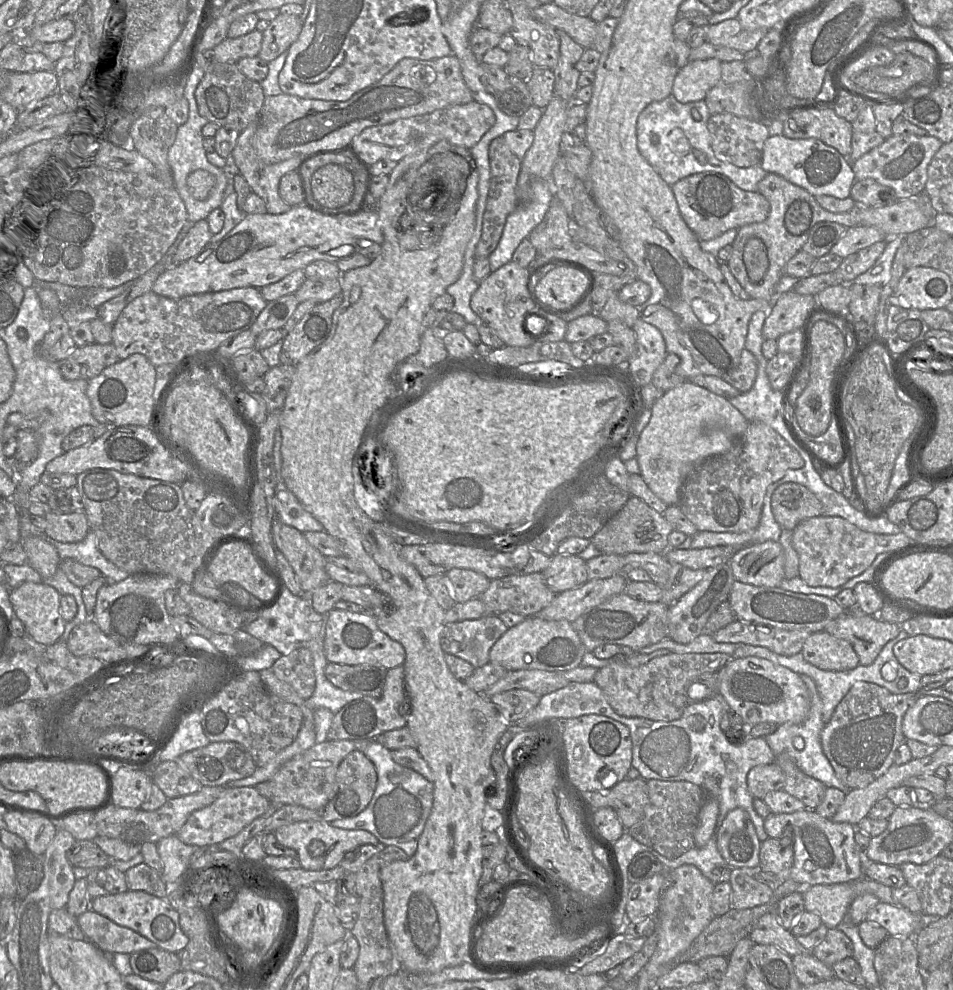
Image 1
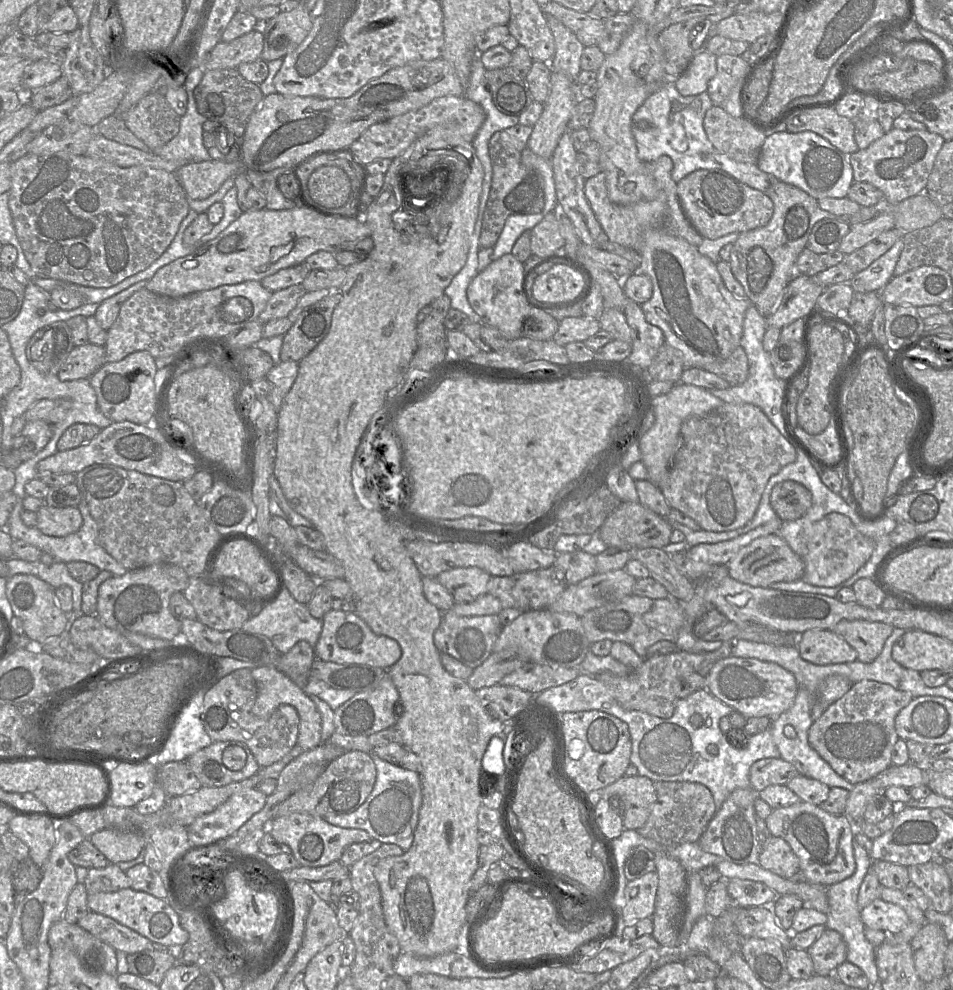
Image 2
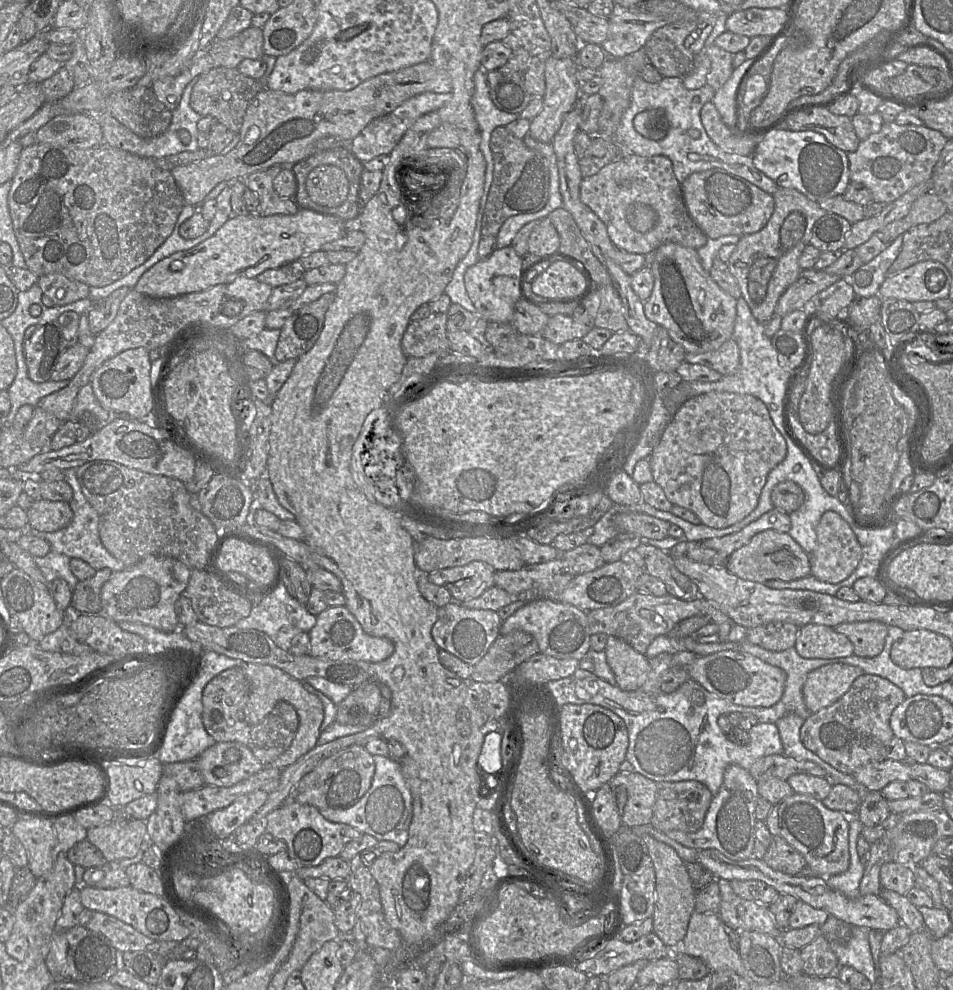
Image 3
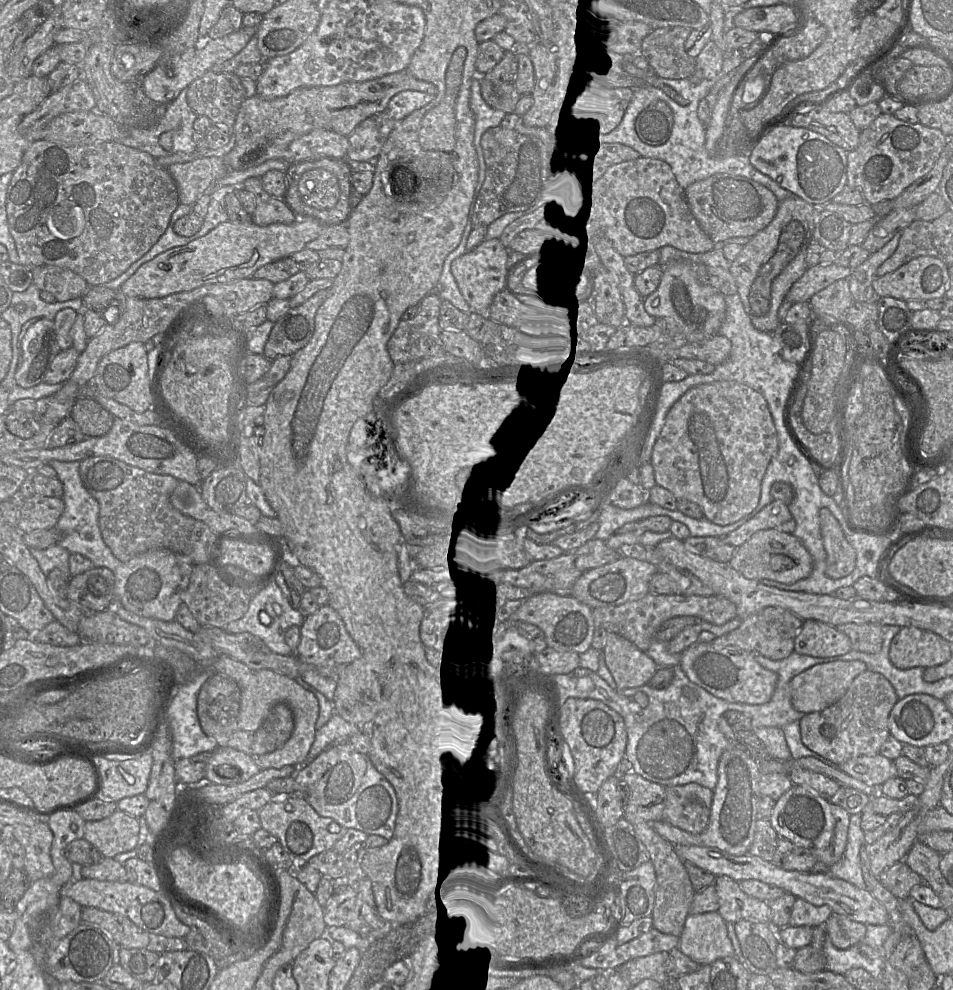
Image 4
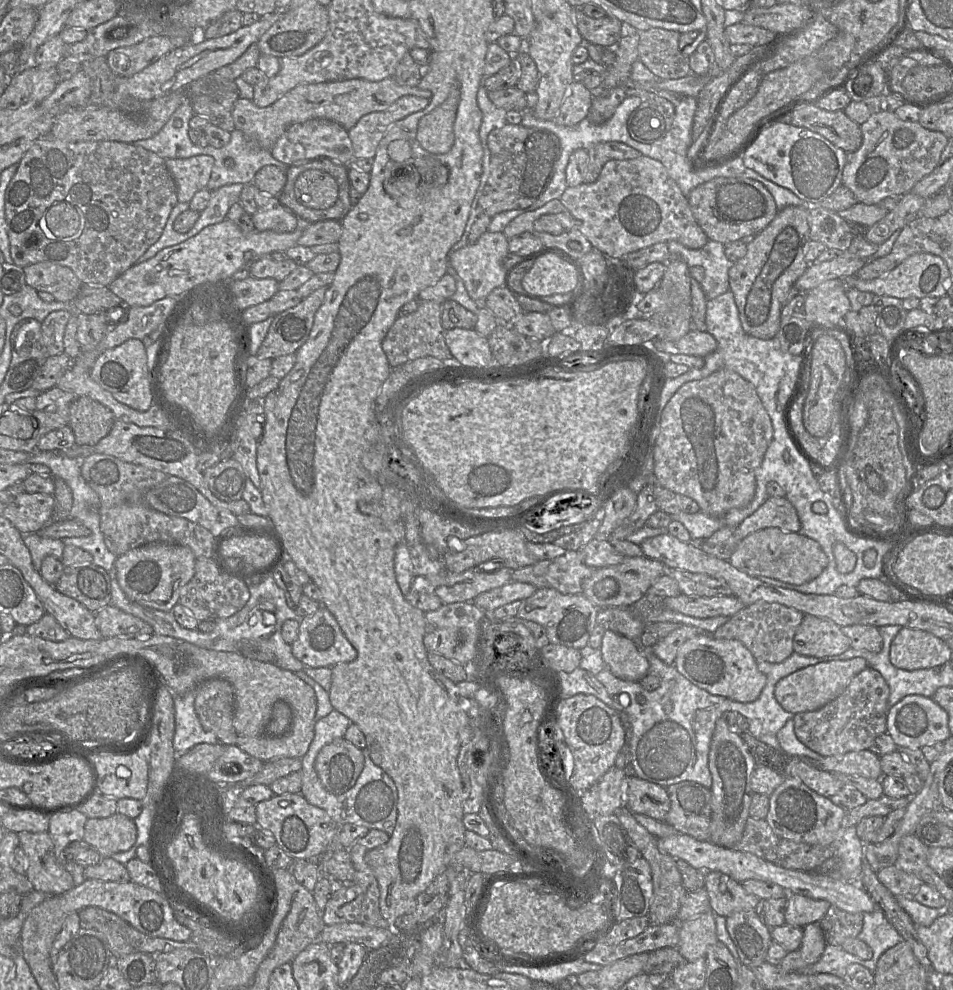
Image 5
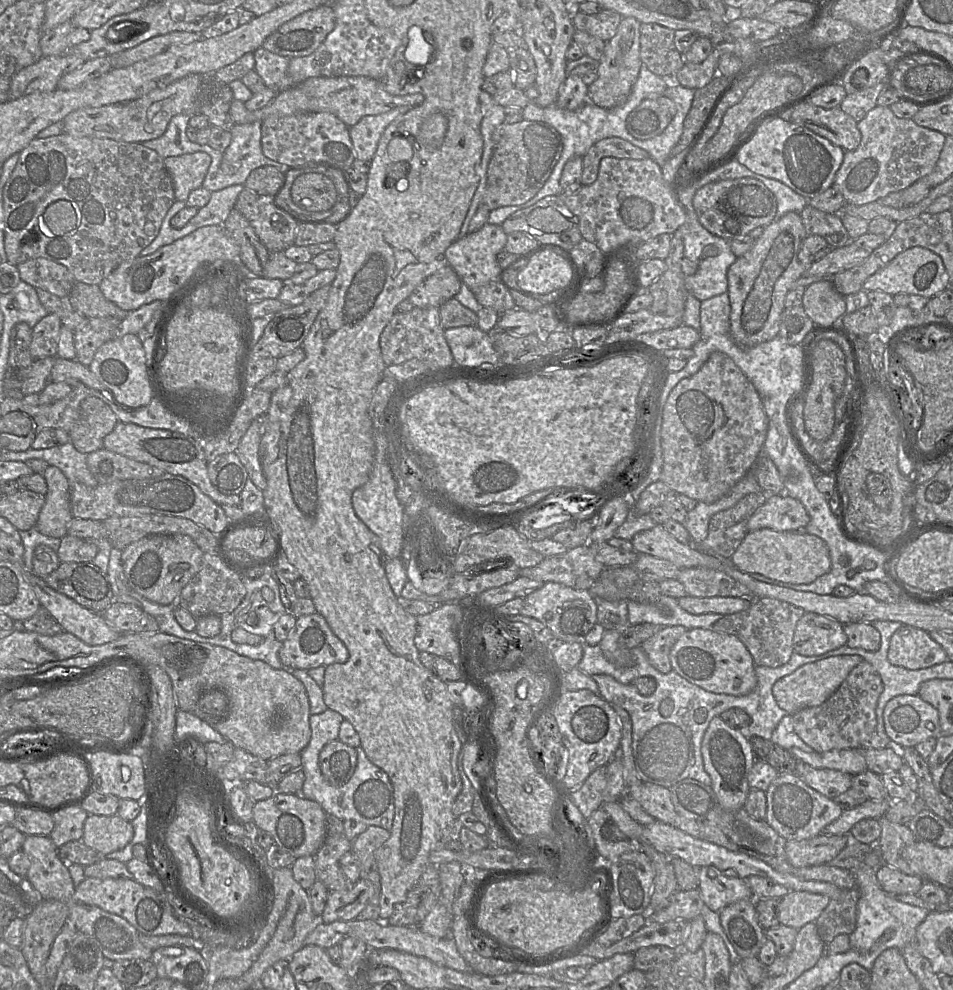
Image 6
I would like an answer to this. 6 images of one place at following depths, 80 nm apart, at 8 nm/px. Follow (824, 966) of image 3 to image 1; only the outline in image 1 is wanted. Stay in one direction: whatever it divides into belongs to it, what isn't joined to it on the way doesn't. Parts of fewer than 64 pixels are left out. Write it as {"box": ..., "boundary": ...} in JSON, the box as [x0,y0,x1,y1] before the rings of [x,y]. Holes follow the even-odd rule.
{"box":[811,928,853,966],"boundary":[[[829,928],[825,938],[811,950],[811,953],[823,963],[832,966],[853,956],[853,943],[839,928]]]}

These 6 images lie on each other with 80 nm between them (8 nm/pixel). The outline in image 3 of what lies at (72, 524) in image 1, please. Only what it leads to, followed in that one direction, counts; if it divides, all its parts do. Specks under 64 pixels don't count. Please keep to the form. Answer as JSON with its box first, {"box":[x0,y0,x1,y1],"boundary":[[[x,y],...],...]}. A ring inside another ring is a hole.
{"box":[26,500,73,533],"boundary":[[[35,500],[26,512],[28,528],[41,533],[63,529],[73,518],[69,503],[62,501]]]}

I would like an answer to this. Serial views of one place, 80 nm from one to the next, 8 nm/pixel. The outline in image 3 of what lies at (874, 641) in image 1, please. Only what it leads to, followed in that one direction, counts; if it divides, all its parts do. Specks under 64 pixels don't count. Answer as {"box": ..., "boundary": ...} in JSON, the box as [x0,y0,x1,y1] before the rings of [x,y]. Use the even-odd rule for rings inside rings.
{"box":[834,620,888,657],"boundary":[[[871,620],[841,623],[834,629],[852,642],[855,655],[875,657],[883,650],[888,625]]]}

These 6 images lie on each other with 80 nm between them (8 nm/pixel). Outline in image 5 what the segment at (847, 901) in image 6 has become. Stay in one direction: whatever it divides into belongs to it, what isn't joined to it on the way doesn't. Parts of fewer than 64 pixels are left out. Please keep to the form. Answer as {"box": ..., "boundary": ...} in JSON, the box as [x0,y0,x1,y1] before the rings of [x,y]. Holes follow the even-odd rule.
{"box":[819,905,863,946],"boundary":[[[831,905],[819,921],[826,943],[841,946],[847,938],[856,938],[863,928],[863,913],[849,913]]]}

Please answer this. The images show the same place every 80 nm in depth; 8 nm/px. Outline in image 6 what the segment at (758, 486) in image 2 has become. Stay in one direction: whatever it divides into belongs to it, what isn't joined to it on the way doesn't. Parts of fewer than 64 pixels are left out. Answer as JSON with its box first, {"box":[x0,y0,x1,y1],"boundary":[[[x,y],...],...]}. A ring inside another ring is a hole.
{"box":[660,351,768,503],"boundary":[[[714,351],[707,361],[694,375],[680,380],[671,390],[663,408],[661,427],[661,447],[663,451],[663,467],[660,480],[667,484],[672,492],[684,494],[696,501],[713,503],[724,496],[753,467],[764,445],[768,430],[768,419],[763,409],[762,399],[751,381],[726,354]]]}

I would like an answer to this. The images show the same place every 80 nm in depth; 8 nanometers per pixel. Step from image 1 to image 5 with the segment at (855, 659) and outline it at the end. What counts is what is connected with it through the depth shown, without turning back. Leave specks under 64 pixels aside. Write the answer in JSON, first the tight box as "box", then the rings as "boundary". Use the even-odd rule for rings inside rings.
{"box":[793,614,850,657],"boundary":[[[804,614],[793,640],[796,653],[811,657],[839,655],[850,646],[850,639],[837,624],[809,614]]]}

